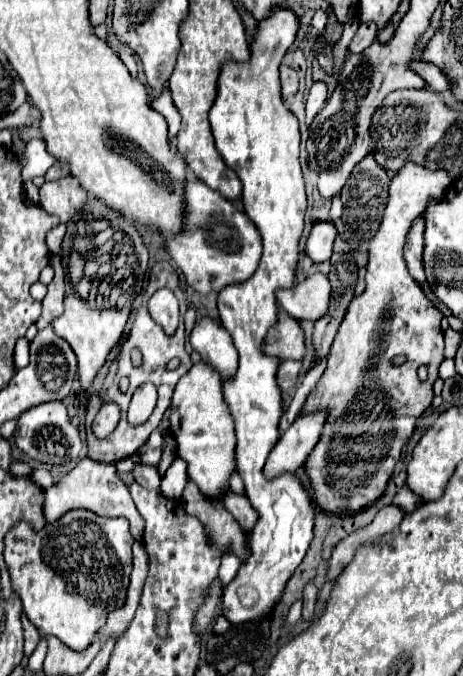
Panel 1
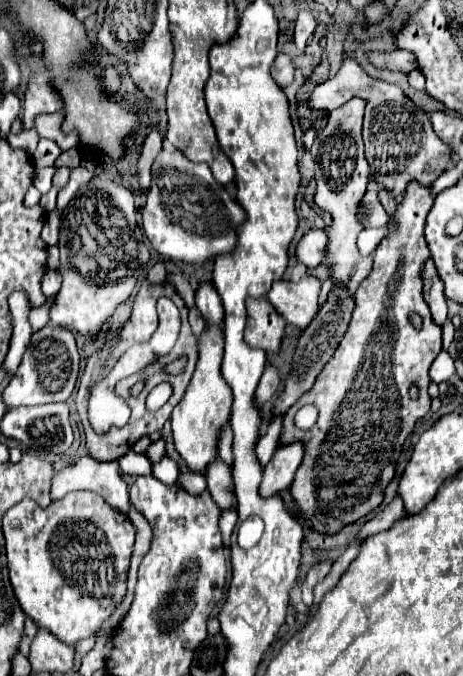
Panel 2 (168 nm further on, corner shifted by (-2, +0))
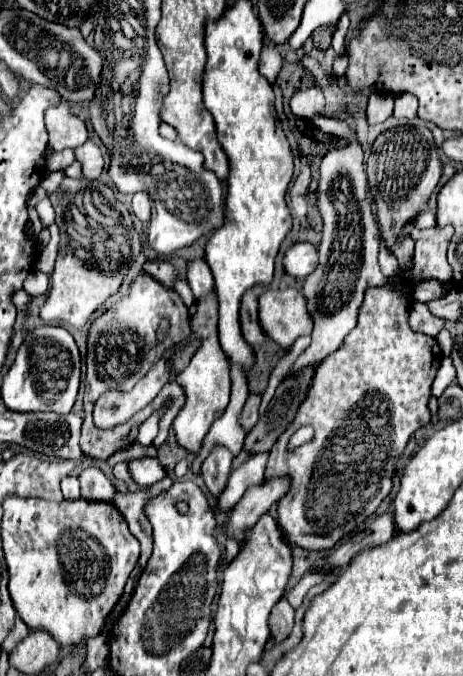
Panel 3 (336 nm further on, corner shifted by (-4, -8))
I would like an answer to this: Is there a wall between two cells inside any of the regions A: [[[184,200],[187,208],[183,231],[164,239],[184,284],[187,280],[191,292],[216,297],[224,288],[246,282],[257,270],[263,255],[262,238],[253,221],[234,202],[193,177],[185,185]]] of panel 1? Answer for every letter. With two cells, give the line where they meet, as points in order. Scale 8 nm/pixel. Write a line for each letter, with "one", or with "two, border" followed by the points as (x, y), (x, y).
A: one

